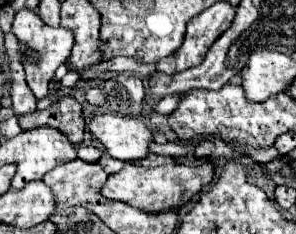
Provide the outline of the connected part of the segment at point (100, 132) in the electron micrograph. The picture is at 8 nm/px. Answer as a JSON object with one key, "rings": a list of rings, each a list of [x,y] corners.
{"rings":[[[100,114],[88,122],[88,130],[106,146],[108,154],[116,160],[134,162],[148,156],[152,132],[144,122],[140,122],[140,118]]]}

